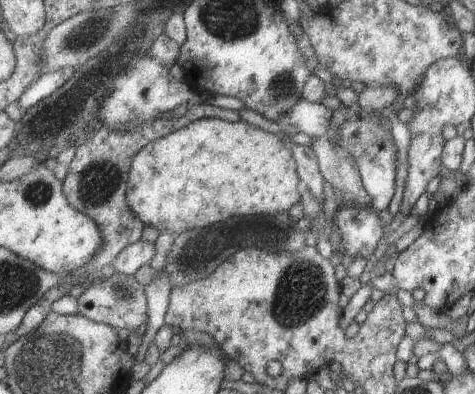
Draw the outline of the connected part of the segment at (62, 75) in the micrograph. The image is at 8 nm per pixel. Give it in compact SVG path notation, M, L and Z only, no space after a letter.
M65 67L43 73L37 80L23 93L18 100L22 110L31 108L40 100L53 94L58 88L61 88L69 79L75 77L73 67Z

